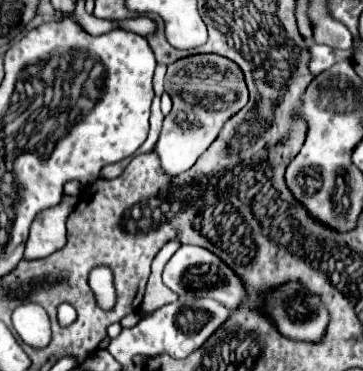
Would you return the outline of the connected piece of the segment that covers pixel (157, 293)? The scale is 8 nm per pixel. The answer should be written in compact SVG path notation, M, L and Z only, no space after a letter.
M168 242L160 252L158 256L154 258L154 262L151 265L151 274L148 279L148 286L146 286L146 294L142 298L142 310L146 312L154 312L158 310L160 306L168 304L168 302L174 302L178 296L164 286L162 282L162 270L166 266L166 262L172 258L172 254L180 248L178 242Z

